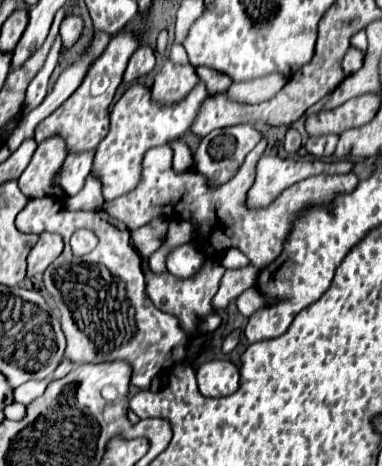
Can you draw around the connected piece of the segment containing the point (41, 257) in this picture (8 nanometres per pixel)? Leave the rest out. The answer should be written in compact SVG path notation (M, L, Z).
M43 232L39 234L39 242L29 252L29 266L27 266L27 278L33 278L39 272L45 272L47 266L61 254L63 250L63 238L59 234Z

